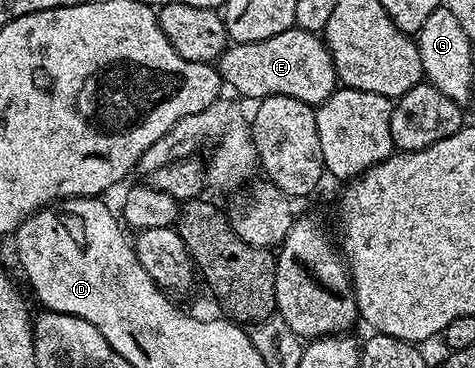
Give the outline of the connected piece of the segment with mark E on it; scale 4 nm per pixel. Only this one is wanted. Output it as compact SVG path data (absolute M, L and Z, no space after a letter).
M296 26L264 41L231 42L216 60L216 66L223 84L229 90L231 87L235 96L243 95L238 96L243 100L257 101L283 95L317 105L324 102L339 86L338 74L325 42L315 32L302 31Z

